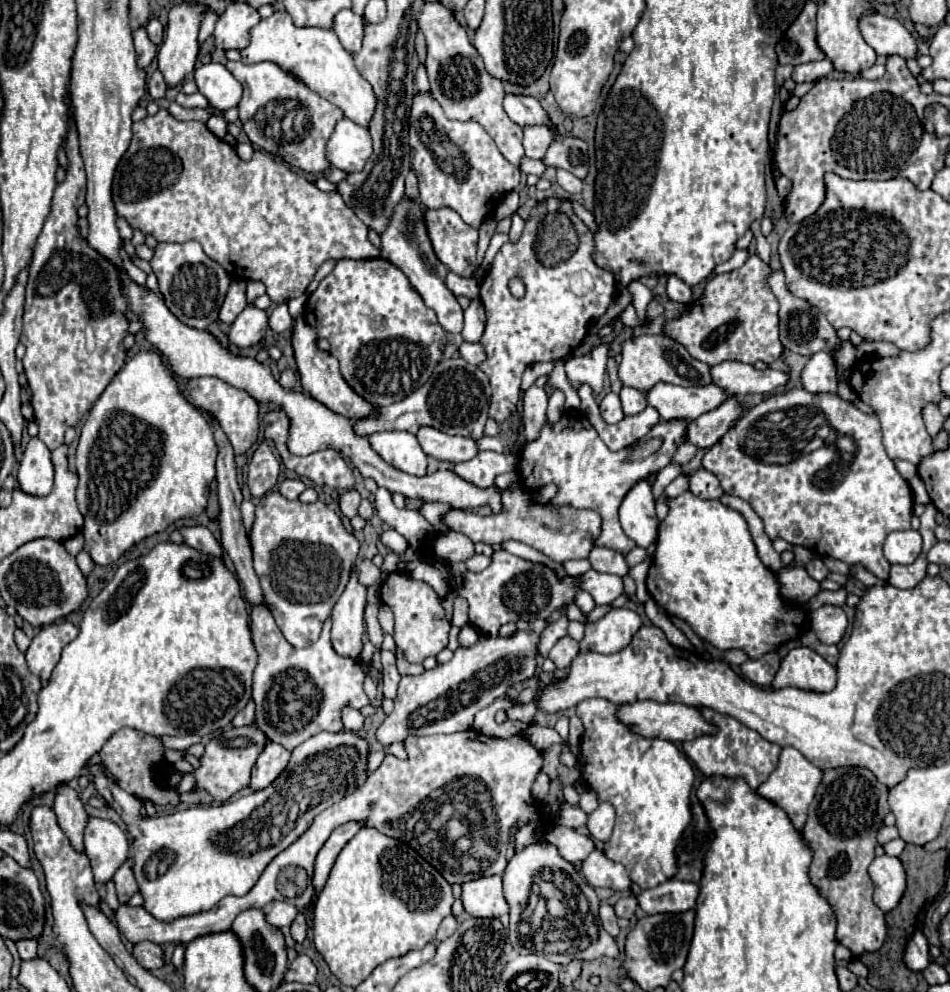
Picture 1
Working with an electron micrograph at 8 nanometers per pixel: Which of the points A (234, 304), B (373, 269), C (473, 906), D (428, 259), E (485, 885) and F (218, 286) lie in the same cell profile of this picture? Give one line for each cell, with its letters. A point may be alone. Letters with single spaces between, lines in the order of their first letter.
A
B
C E
D
F

